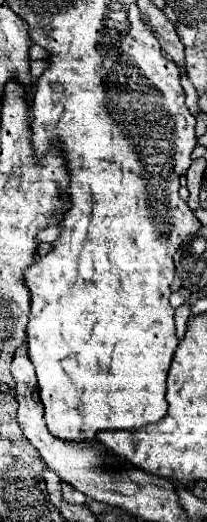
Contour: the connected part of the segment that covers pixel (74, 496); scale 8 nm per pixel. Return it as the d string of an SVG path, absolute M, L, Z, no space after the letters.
M61 480L61 490L63 490L63 498L67 500L67 502L73 502L73 504L83 504L85 500L87 500L87 496L85 494L81 494L79 490L75 490L69 482L65 482L65 480Z

